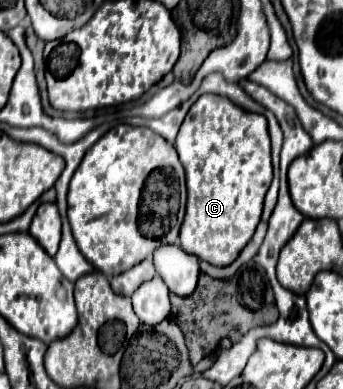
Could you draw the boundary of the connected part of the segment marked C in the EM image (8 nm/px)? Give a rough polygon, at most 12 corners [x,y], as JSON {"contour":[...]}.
{"contour":[[204,94],[174,146],[182,248],[238,258],[272,182],[268,122]]}

